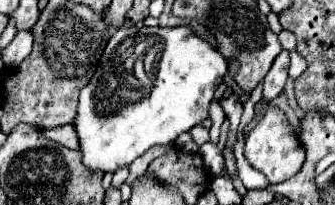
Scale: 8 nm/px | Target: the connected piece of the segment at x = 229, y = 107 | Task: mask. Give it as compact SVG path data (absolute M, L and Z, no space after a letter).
M231 93L229 97L221 97L219 105L221 105L221 109L225 111L225 117L231 123L231 127L229 127L229 139L227 139L227 145L229 145L229 141L235 141L235 133L237 133L237 125L239 125L239 117L241 117L243 105L241 105L237 93Z

